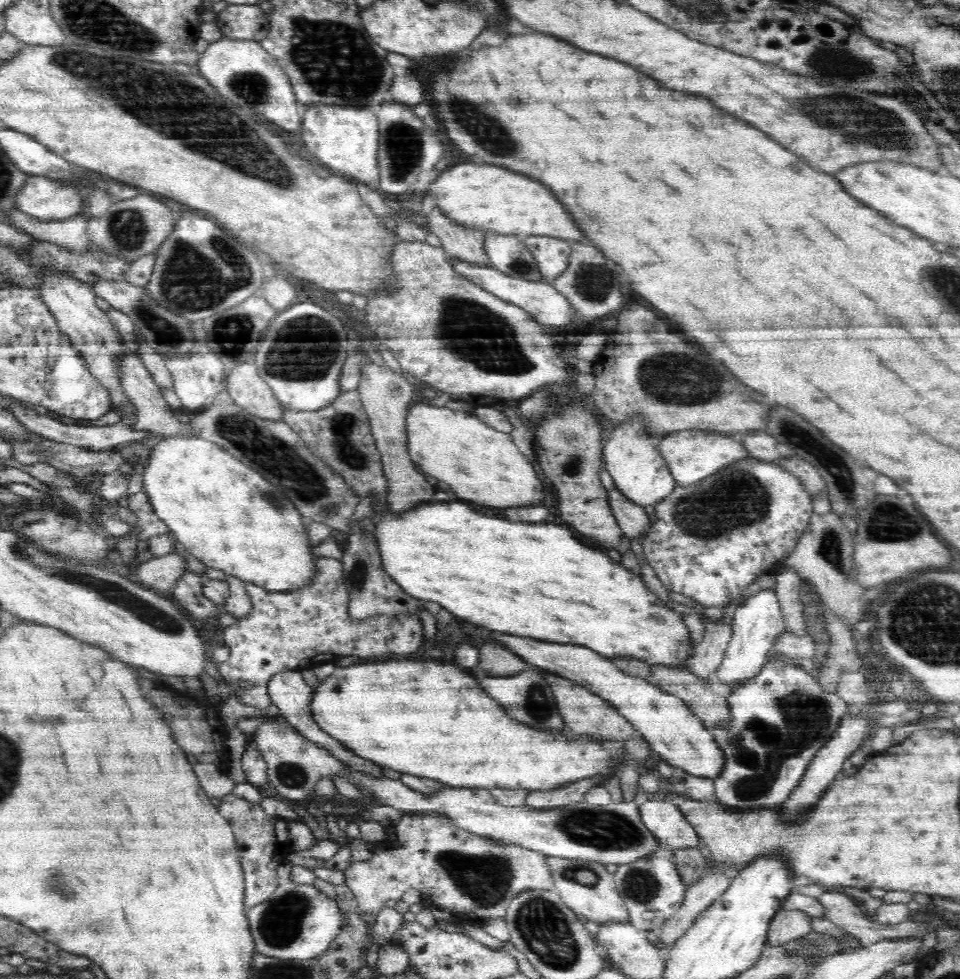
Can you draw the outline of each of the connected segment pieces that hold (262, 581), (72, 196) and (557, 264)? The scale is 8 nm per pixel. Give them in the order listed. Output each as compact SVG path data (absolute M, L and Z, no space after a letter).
M170 438L170 440L162 440L158 442L149 454L148 467L144 472L143 490L149 496L151 505L155 513L167 524L169 530L174 532L179 541L179 547L184 552L190 554L194 559L204 563L208 568L220 570L226 576L232 576L244 584L252 584L264 591L268 592L290 592L307 589L312 586L318 576L317 560L318 558L312 554L312 541L307 533L307 520L305 516L296 508L296 505L288 498L288 495L279 487L274 486L262 474L254 471L252 468L242 464L241 460L234 458L228 452L221 450L208 440L202 438Z
M28 176L14 192L13 206L38 221L64 220L83 214L82 195L62 183L38 176Z
M528 236L523 243L534 255L539 271L545 278L556 278L566 268L570 256L571 241L551 236Z

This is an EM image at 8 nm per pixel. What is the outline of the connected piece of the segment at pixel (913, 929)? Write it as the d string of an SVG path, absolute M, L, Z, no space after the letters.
M827 891L819 897L820 903L826 907L826 919L853 935L864 947L892 938L914 937L926 934L925 928L920 923L907 921L896 926L884 926L871 922L861 911L854 900L840 892Z

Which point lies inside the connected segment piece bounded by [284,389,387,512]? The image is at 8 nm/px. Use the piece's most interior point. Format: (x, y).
(340, 435)

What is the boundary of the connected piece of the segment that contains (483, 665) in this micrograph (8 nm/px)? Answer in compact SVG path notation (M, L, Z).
M484 643L478 647L478 668L488 676L508 676L522 672L522 668L528 668L518 656L502 649L496 643Z

